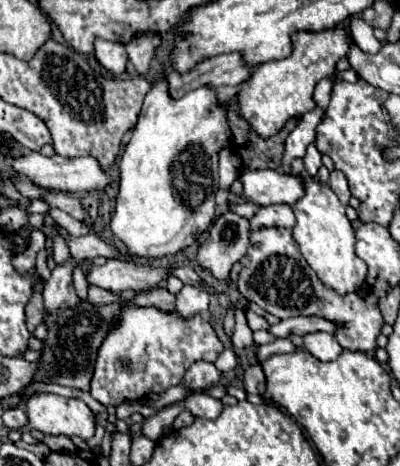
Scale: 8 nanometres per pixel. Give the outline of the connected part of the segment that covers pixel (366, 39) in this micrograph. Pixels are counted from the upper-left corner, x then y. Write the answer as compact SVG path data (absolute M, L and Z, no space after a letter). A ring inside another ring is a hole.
M352 17L350 21L350 33L352 33L352 39L354 43L366 51L366 53L378 53L382 43L374 37L374 29L362 19L362 17Z

